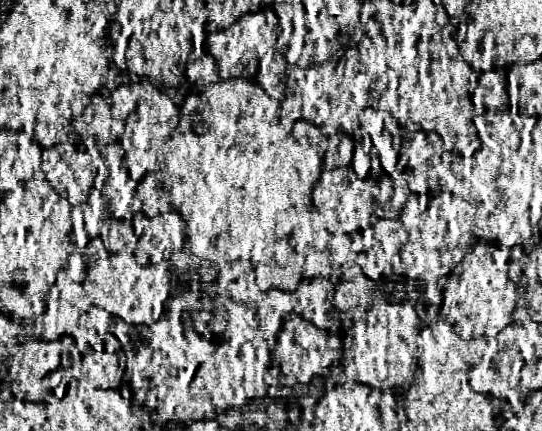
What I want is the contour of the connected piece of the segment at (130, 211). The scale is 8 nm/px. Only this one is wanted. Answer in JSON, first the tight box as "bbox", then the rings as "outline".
{"bbox":[95,143,141,221],"outline":[[[111,143],[111,147],[103,147],[101,161],[95,175],[95,189],[109,203],[109,213],[115,219],[131,221],[135,213],[141,211],[141,203],[135,195],[137,181],[127,175],[123,169],[125,151],[119,143]]]}

